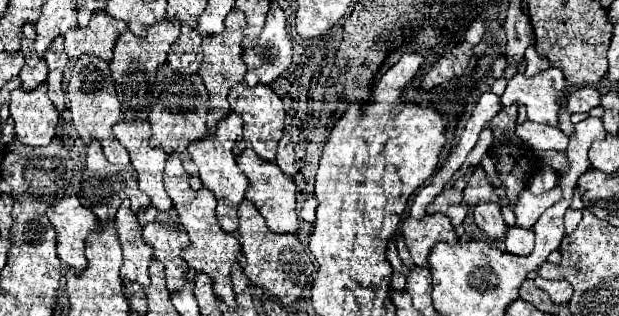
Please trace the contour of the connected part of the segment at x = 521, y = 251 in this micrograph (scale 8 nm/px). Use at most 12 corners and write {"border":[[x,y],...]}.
{"border":[[519,226],[509,228],[505,250],[529,256],[535,246],[535,232]]}

